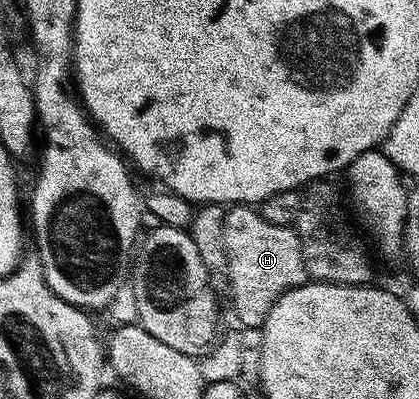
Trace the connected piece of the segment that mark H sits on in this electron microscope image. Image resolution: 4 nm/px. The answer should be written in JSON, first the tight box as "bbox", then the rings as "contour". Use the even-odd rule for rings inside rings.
{"bbox":[224,203,308,330],"contour":[[[234,203],[226,209],[224,247],[228,255],[224,277],[230,280],[230,305],[234,308],[234,317],[246,329],[261,330],[274,304],[289,289],[307,284],[308,274],[298,230],[268,223],[257,208]]]}

